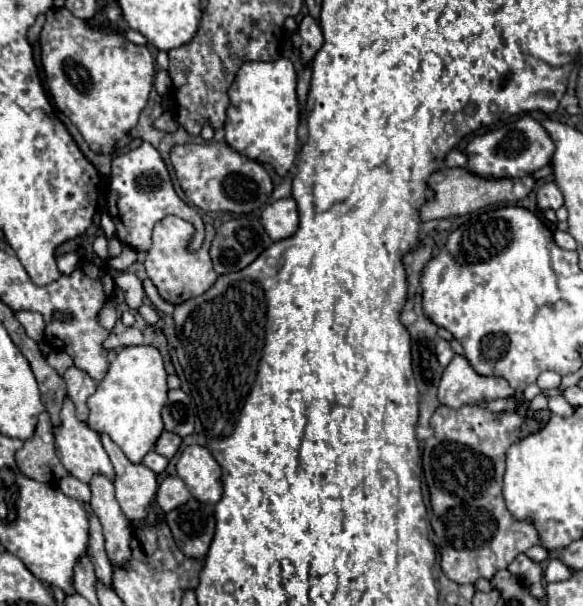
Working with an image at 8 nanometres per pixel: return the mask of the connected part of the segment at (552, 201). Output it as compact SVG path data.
M547 181L537 189L537 205L543 211L547 211L547 209L557 211L563 205L563 195L553 181Z

